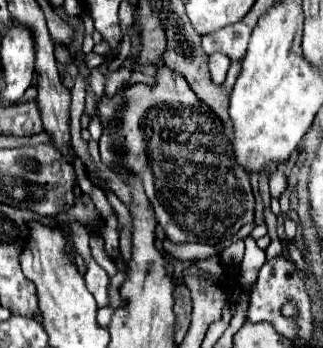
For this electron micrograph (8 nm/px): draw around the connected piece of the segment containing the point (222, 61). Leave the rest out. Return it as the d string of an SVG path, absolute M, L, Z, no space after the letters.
M212 54L210 56L210 76L214 84L222 84L226 78L226 70L230 67L230 60L224 54Z

